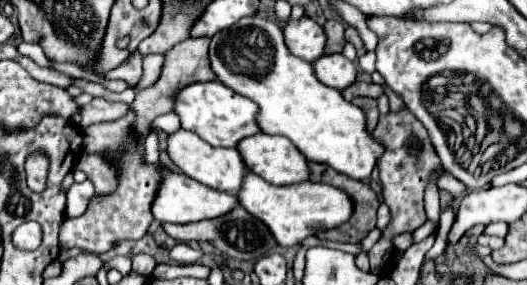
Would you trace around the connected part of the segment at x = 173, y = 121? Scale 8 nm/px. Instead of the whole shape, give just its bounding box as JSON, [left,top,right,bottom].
[152,112,181,133]

